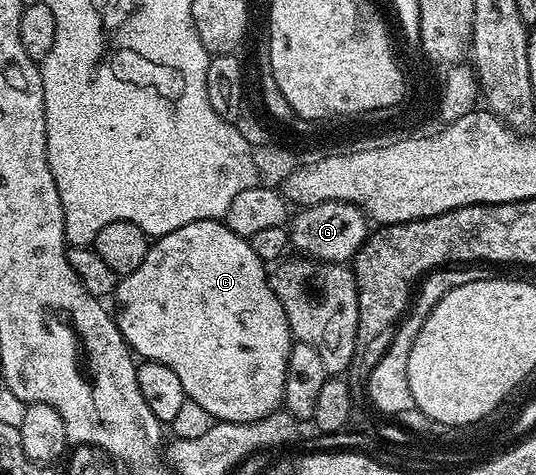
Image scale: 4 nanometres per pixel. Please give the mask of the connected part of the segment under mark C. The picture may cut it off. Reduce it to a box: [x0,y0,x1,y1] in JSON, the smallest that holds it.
[114,220,292,423]

